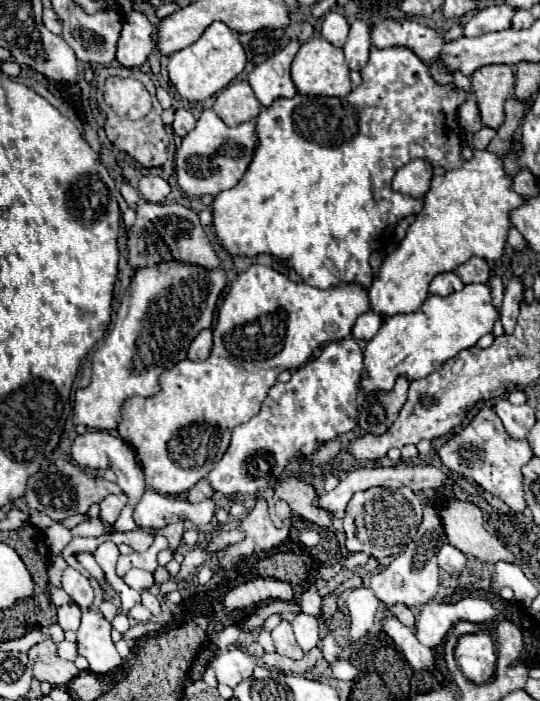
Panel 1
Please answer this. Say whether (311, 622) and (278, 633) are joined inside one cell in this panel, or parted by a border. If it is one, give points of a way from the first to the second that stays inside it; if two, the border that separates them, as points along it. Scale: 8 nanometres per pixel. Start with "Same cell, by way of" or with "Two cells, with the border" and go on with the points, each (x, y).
Two cells, with the border (291, 623), (296, 641), (298, 642), (300, 649), (302, 649), (302, 651), (305, 654)

